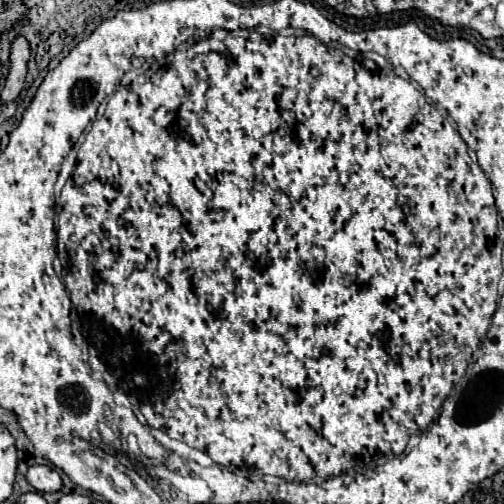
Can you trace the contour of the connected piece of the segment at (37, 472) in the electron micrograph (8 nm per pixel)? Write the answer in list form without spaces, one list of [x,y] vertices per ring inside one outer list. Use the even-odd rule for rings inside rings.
[[[34,464],[26,472],[26,480],[38,490],[38,492],[56,492],[62,488],[62,480],[58,472],[50,466],[40,466]]]

